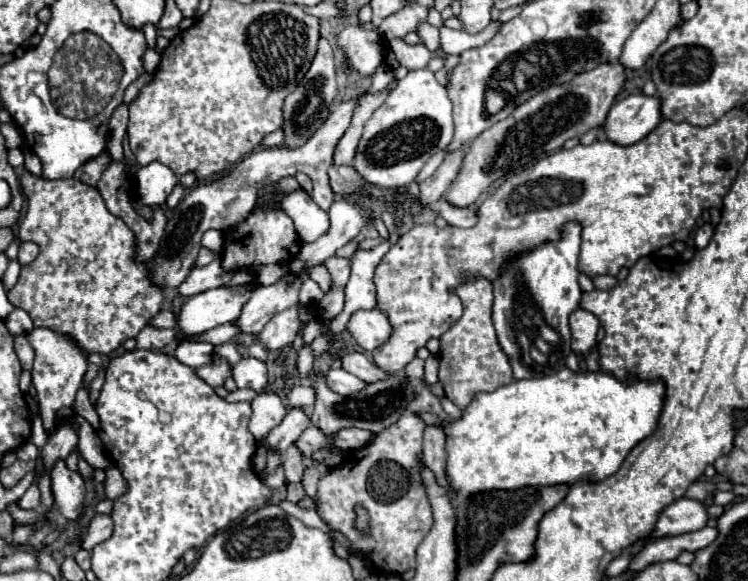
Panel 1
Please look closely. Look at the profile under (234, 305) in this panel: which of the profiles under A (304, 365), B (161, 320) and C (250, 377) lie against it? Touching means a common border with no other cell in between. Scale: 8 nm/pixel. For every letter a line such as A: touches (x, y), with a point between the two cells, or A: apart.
A: apart
B: touches (174, 319)
C: apart

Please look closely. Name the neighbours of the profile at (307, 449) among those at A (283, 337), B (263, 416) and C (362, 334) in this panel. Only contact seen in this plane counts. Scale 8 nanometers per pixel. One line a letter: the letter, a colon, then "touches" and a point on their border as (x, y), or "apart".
A: apart
B: apart
C: apart

